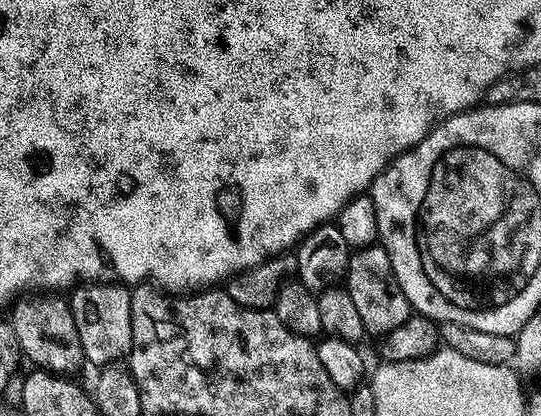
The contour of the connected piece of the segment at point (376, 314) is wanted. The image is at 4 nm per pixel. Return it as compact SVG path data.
M375 242L369 248L359 248L351 255L344 277L344 287L348 294L352 294L352 303L356 305L356 310L371 337L387 336L412 314L408 298L404 298L404 290L400 290L396 282L392 262L381 243Z

